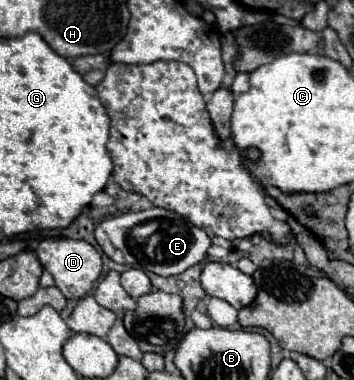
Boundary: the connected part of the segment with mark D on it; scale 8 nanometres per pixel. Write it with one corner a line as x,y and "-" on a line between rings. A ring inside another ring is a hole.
43,239
37,249
35,249
39,263
53,275
55,285
59,287
59,291
67,297
67,299
81,299
85,297
95,281
99,279
102,273
102,256
97,253
97,249
93,245
89,245
87,241
75,241
75,239

